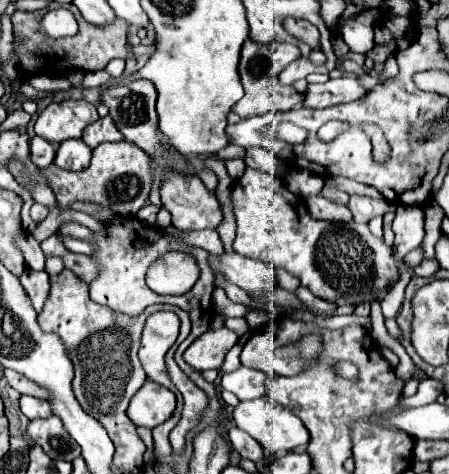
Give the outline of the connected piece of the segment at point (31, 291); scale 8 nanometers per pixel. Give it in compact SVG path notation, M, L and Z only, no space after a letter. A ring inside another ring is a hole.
M26 268L26 272L20 276L20 282L22 282L22 286L26 288L26 292L30 296L34 310L40 312L42 306L44 306L44 302L46 302L46 298L48 298L48 292L50 292L48 274Z

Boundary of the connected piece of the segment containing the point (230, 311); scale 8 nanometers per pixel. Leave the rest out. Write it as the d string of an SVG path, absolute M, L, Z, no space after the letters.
M216 288L216 290L214 290L212 300L214 300L216 312L220 312L220 314L226 316L226 318L228 318L228 316L244 316L244 314L246 314L246 306L244 306L244 304L230 302L228 296L226 296L226 292L224 292L222 288Z

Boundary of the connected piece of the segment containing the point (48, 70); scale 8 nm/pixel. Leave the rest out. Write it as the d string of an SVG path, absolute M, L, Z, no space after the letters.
M65 4L63 7L68 8L74 18L78 20L80 32L74 38L66 38L66 40L52 40L44 34L38 32L38 24L40 18L44 16L44 10L36 10L36 12L14 12L12 14L12 24L14 24L14 36L16 36L16 62L18 68L26 74L64 74L70 66L72 70L102 70L108 60L112 58L126 58L128 54L128 40L126 40L126 32L128 32L128 24L124 24L124 20L116 20L110 26L98 28L88 24L78 10L74 8L74 4Z

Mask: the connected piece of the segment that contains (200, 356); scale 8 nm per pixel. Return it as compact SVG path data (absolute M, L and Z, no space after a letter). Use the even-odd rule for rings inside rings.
M228 328L208 330L190 344L190 348L184 352L184 360L188 366L192 366L198 372L204 372L210 368L220 370L228 350L236 342L238 342L238 336Z

